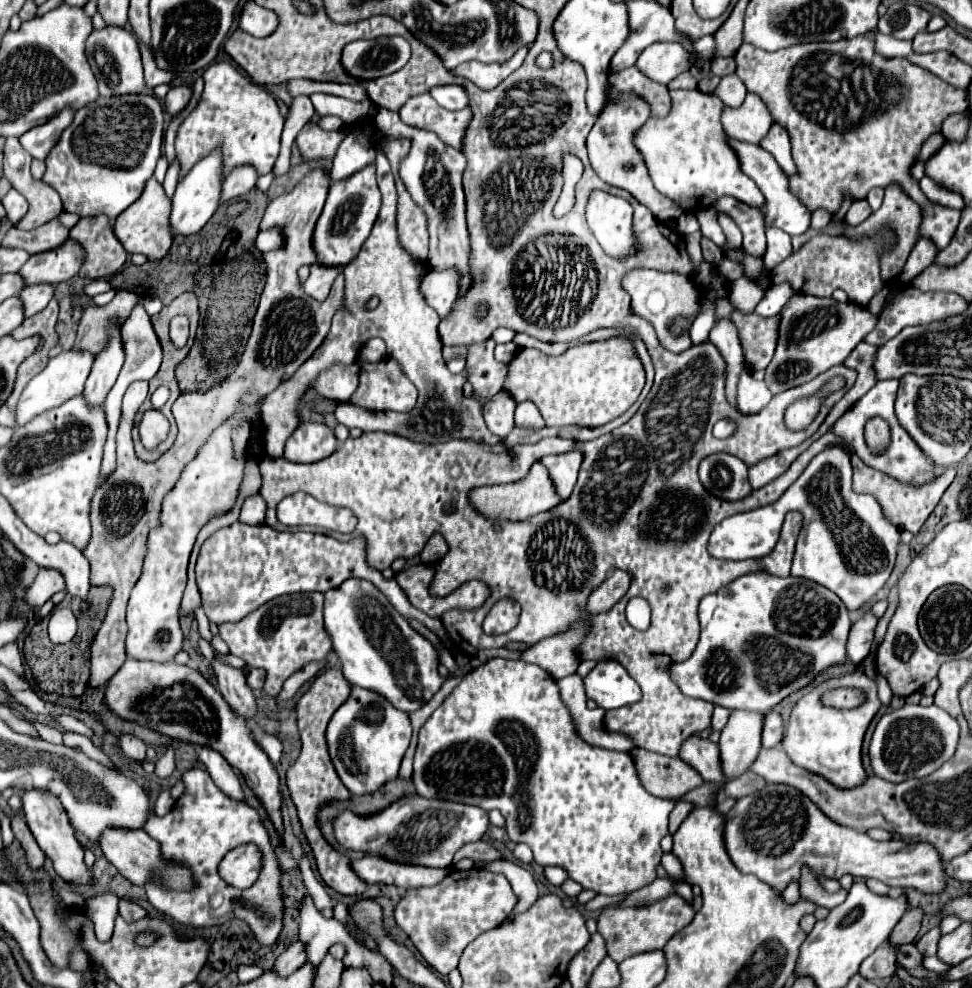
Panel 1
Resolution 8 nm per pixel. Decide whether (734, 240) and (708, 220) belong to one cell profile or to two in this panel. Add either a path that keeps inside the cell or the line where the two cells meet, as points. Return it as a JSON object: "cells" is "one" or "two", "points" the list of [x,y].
{"cells":"two","points":[[719,214],[718,222],[720,223],[722,232],[725,236],[725,245],[720,247]]}

